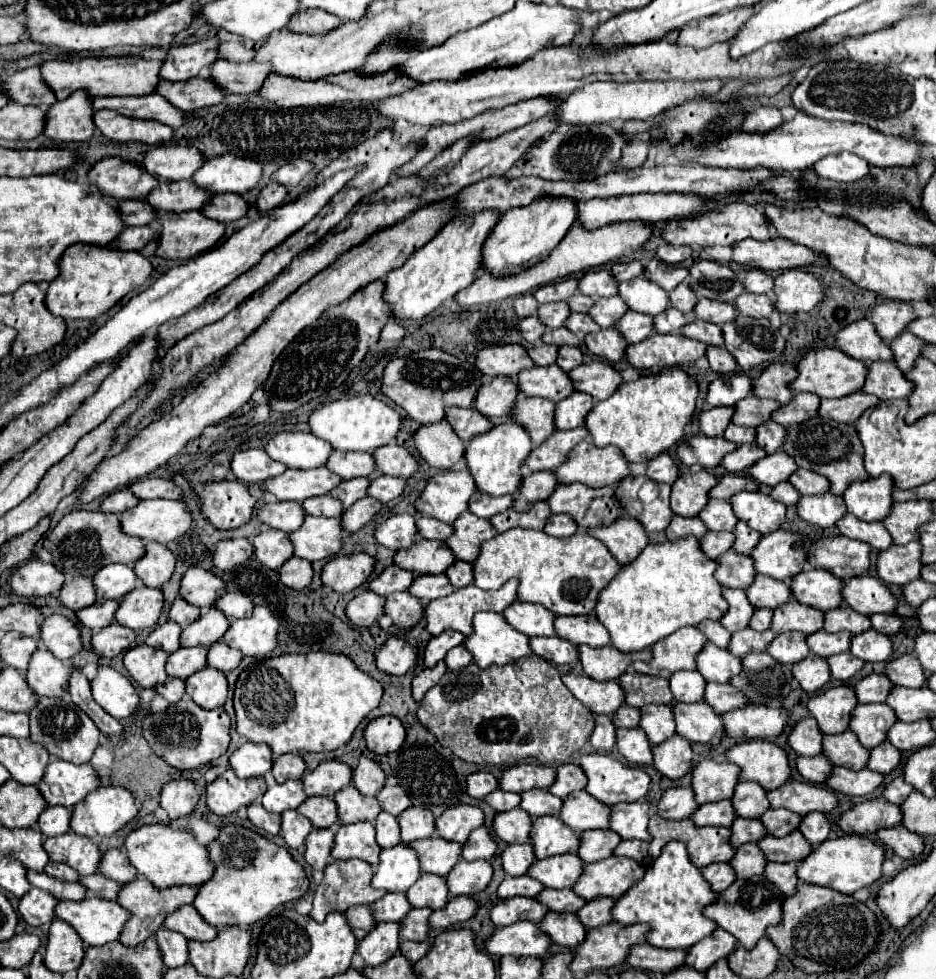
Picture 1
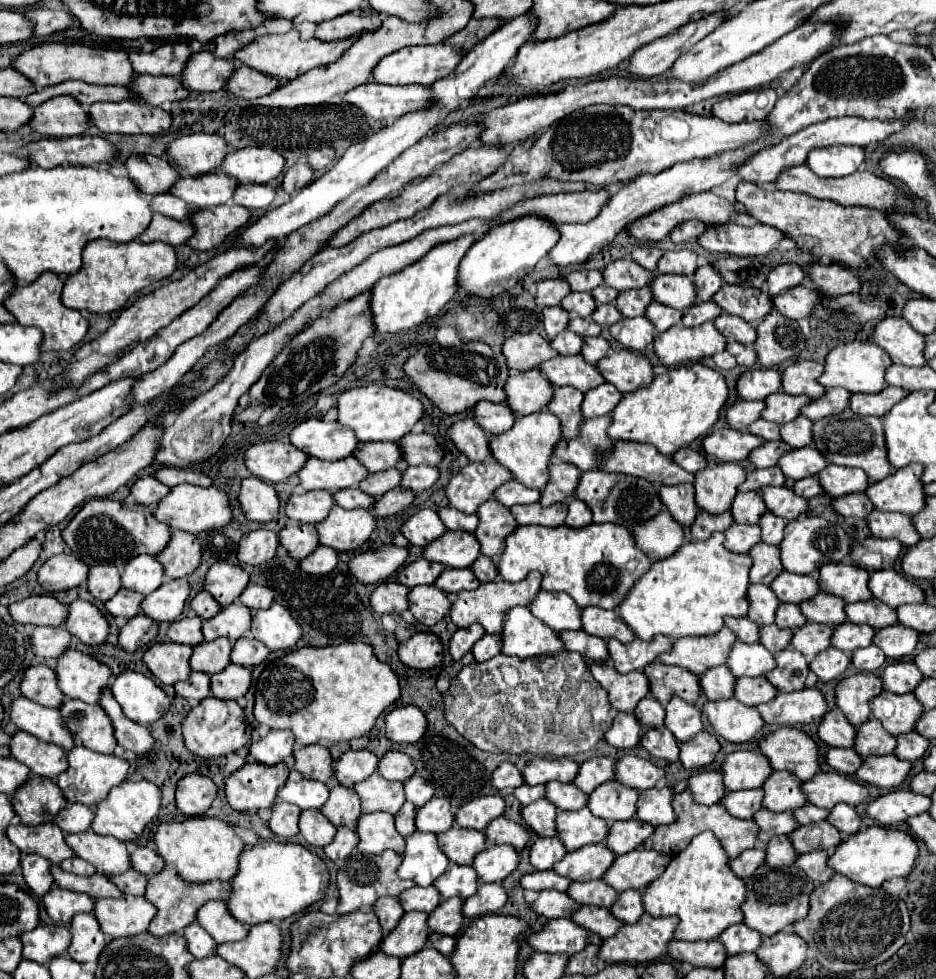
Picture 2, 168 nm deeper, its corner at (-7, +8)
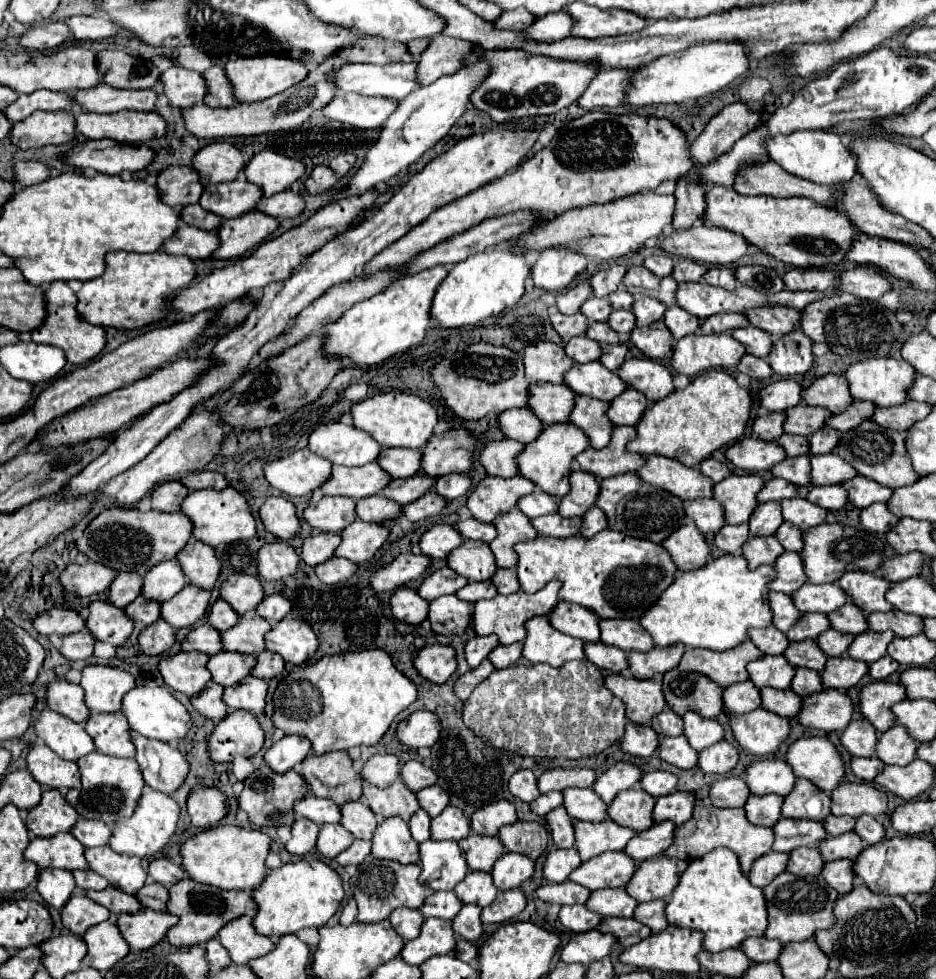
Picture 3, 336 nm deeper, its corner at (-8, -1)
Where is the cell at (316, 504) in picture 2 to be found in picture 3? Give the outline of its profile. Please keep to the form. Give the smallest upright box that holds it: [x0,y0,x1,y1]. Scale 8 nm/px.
[304,497,356,533]

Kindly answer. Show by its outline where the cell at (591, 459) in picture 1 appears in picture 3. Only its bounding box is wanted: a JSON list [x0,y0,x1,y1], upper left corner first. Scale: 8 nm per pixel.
[636,455,712,499]

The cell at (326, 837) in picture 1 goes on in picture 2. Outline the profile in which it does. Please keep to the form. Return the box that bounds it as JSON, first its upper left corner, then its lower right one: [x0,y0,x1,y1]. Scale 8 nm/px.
[325,826,359,860]

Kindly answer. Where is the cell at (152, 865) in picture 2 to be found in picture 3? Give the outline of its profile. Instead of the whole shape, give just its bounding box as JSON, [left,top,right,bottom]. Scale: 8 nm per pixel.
[148,857,184,887]

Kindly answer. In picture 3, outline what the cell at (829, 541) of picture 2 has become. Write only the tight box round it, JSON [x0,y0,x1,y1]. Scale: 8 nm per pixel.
[800,523,884,583]

